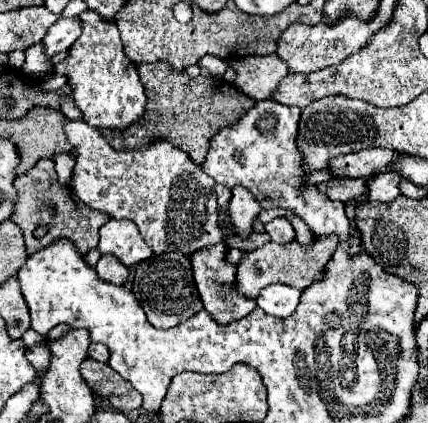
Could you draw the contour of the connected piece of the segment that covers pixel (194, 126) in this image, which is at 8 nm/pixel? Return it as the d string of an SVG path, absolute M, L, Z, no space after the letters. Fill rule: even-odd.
M139 64L137 66L141 84L145 86L145 94L149 98L143 118L133 124L131 128L117 132L117 130L101 130L105 140L117 152L133 152L141 150L151 142L167 140L173 146L181 148L189 154L189 158L203 166L205 156L209 152L211 138L225 126L237 124L241 116L255 104L253 98L245 96L233 84L227 84L221 78L189 78L187 72L173 72L167 64Z

